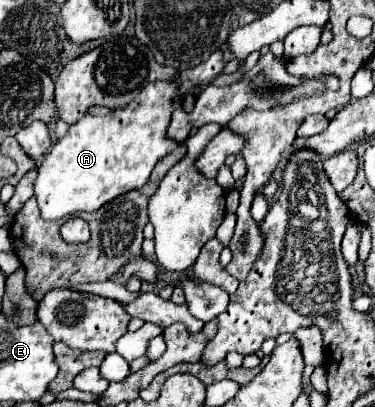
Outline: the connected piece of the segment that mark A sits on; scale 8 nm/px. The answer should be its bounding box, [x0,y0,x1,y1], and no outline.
[34,52,222,220]

